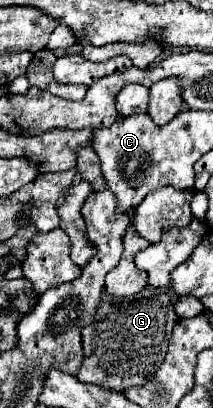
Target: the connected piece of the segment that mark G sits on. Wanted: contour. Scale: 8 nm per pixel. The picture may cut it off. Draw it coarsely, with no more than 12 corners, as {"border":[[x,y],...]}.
{"border":[[166,292],[104,300],[82,330],[78,380],[144,386],[176,312]]}

